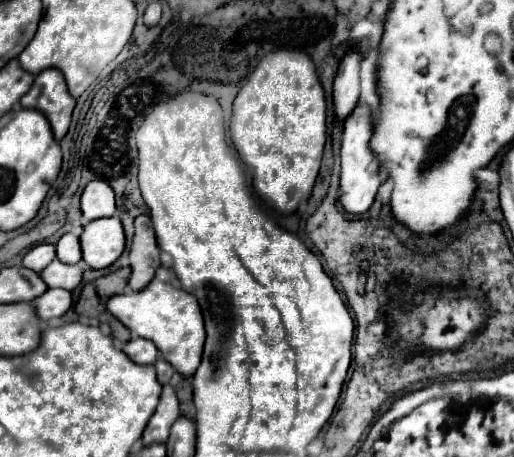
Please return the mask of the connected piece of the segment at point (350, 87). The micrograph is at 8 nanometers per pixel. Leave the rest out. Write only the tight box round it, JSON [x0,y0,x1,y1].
[334,51,360,123]

